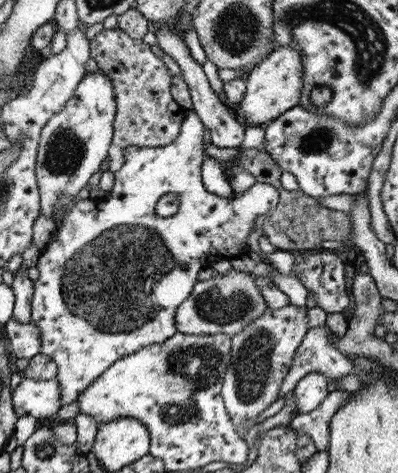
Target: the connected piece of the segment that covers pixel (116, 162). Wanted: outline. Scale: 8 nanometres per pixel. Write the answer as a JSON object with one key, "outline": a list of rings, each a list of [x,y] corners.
{"outline":[[[118,25],[104,29],[90,41],[90,57],[113,83],[116,101],[114,134],[108,151],[109,168],[116,172],[124,163],[124,149],[130,145],[139,147],[163,147],[173,143],[179,135],[185,110],[171,96],[172,77],[163,61],[143,40],[129,37]]]}

